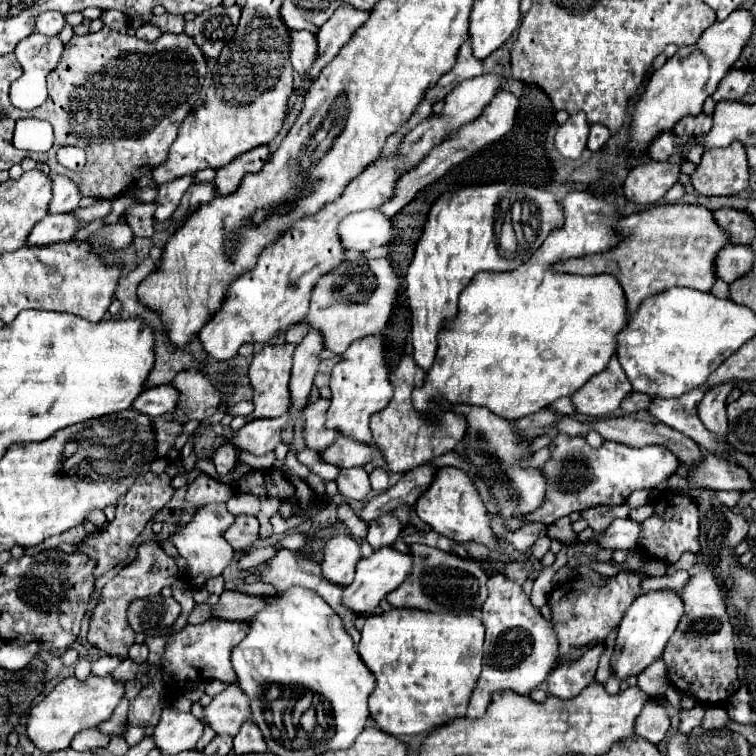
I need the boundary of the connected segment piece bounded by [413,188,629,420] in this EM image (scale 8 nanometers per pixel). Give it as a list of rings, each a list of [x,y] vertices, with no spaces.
[[[591,188],[569,190],[561,206],[563,226],[555,228],[525,264],[511,272],[477,274],[461,292],[457,320],[445,324],[445,330],[439,336],[437,358],[425,384],[413,392],[413,406],[419,412],[429,408],[429,400],[443,402],[443,396],[449,404],[463,402],[485,406],[501,418],[519,420],[563,396],[573,396],[591,376],[599,374],[617,352],[617,332],[621,332],[621,328],[625,328],[625,320],[629,320],[625,292],[621,284],[617,284],[617,278],[609,274],[577,276],[555,272],[553,268],[557,262],[605,252],[621,244],[623,236],[617,232],[621,214],[615,202],[603,194],[595,194]]]

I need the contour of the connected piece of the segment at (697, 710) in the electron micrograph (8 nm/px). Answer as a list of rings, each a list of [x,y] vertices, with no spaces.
[[[697,702],[697,706],[693,710],[683,712],[681,714],[681,726],[679,726],[681,732],[689,734],[695,726],[699,726],[701,720],[703,720],[703,714],[705,714],[705,704],[701,704],[701,702]]]

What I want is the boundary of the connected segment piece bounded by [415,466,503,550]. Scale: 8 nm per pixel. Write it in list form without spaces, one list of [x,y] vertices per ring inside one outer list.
[[[439,468],[435,472],[435,478],[431,482],[431,486],[419,496],[415,510],[419,514],[419,518],[423,522],[427,522],[435,532],[463,544],[463,542],[481,542],[485,544],[489,550],[503,550],[497,544],[497,538],[491,532],[489,526],[489,516],[487,516],[487,508],[479,498],[477,488],[473,486],[471,478],[467,476],[467,472],[457,470],[457,468]]]

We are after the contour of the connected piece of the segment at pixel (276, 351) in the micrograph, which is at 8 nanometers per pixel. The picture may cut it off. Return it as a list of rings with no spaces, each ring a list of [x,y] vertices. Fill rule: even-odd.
[[[265,344],[251,360],[249,366],[249,378],[251,378],[251,386],[255,390],[253,396],[253,404],[255,404],[255,412],[247,418],[275,418],[275,416],[283,416],[289,410],[289,378],[291,378],[291,366],[293,366],[293,352],[295,352],[295,344],[279,344],[279,346],[271,346]]]

